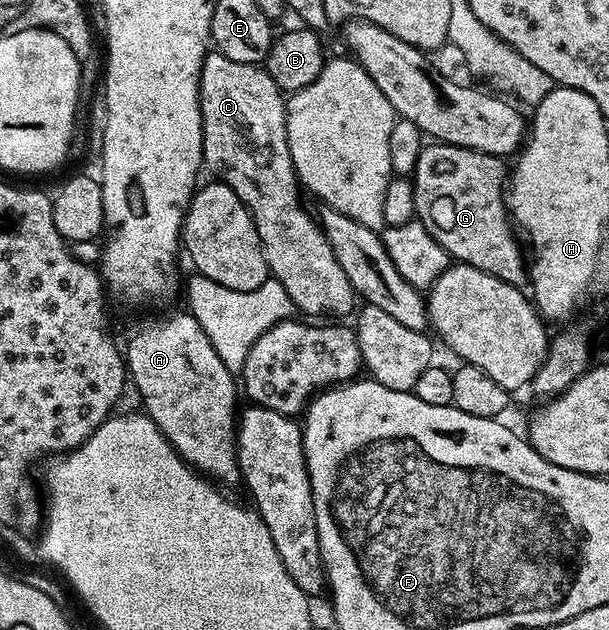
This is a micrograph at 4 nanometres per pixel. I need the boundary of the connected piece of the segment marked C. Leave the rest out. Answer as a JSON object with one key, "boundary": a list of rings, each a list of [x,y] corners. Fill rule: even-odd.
{"boundary":[[[217,52],[207,53],[206,58],[202,61],[202,79],[198,85],[198,103],[202,105],[202,161],[205,169],[211,170],[211,175],[217,176],[221,181],[228,184],[228,188],[232,188],[232,192],[236,192],[236,196],[240,196],[240,200],[249,208],[252,220],[256,224],[256,232],[262,241],[262,251],[266,257],[266,263],[270,269],[270,277],[275,278],[284,288],[284,292],[288,292],[288,296],[293,300],[295,307],[299,311],[303,310],[306,314],[319,314],[322,320],[342,320],[350,309],[355,309],[356,295],[352,284],[348,284],[348,276],[344,276],[344,268],[340,268],[340,260],[336,260],[336,255],[332,252],[332,244],[328,244],[328,236],[324,236],[322,227],[318,224],[318,219],[313,213],[310,214],[302,207],[302,198],[298,195],[300,191],[300,183],[298,175],[294,172],[292,164],[292,156],[288,148],[288,140],[286,139],[286,104],[287,99],[284,97],[283,90],[276,84],[276,80],[272,80],[272,76],[258,64],[240,64],[236,60],[228,60],[228,56]]]}

